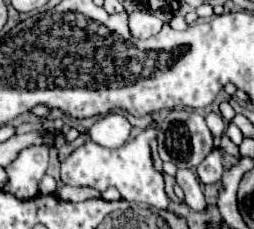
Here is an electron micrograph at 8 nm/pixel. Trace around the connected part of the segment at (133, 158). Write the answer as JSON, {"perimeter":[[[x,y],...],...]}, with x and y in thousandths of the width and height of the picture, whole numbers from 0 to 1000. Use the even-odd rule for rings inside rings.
{"perimeter":[[[591,541],[528,611],[512,611],[465,655],[425,655],[346,611],[331,646],[307,646],[291,672],[276,672],[252,699],[244,795],[268,812],[307,812],[307,821],[354,812],[386,838],[409,838],[425,812],[457,812],[480,865],[504,882],[575,882],[606,908],[654,917],[669,873],[646,830],[646,769],[606,734],[606,707],[591,681],[591,607],[606,598],[606,572],[622,572],[614,555],[614,541]]]}

